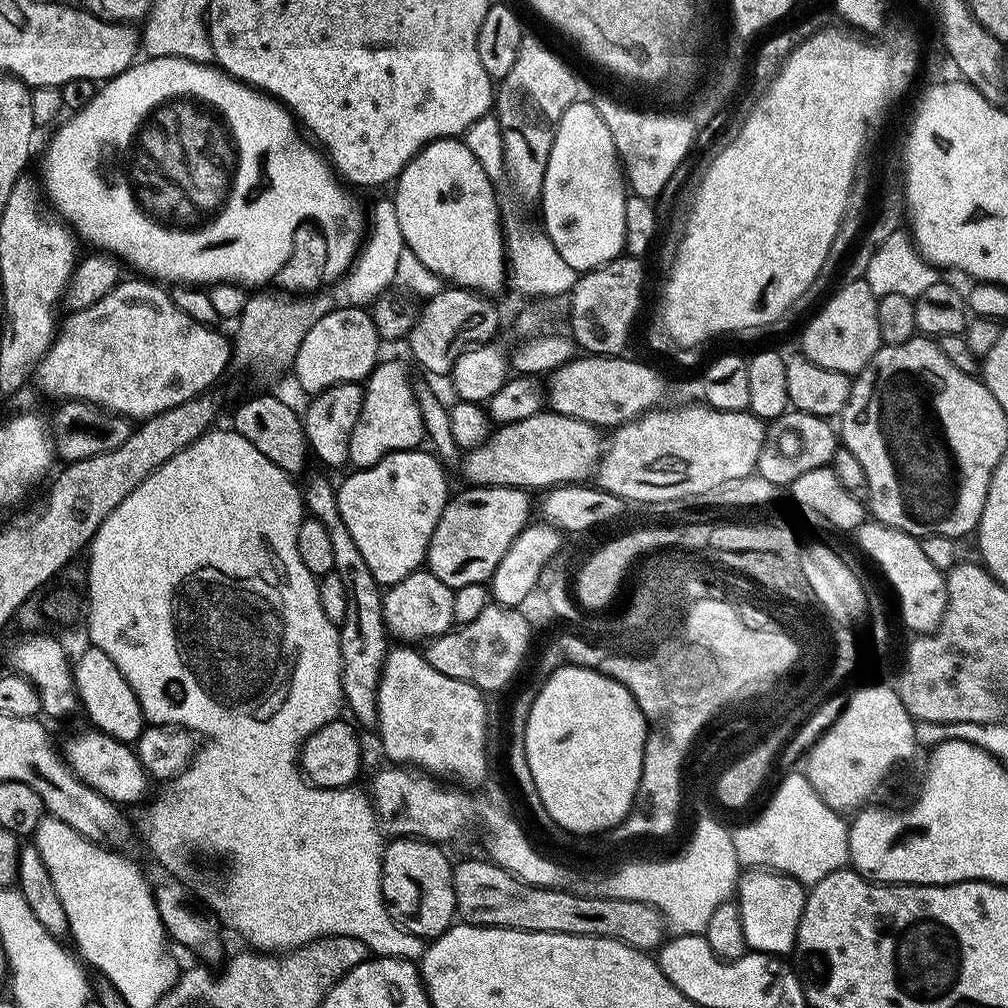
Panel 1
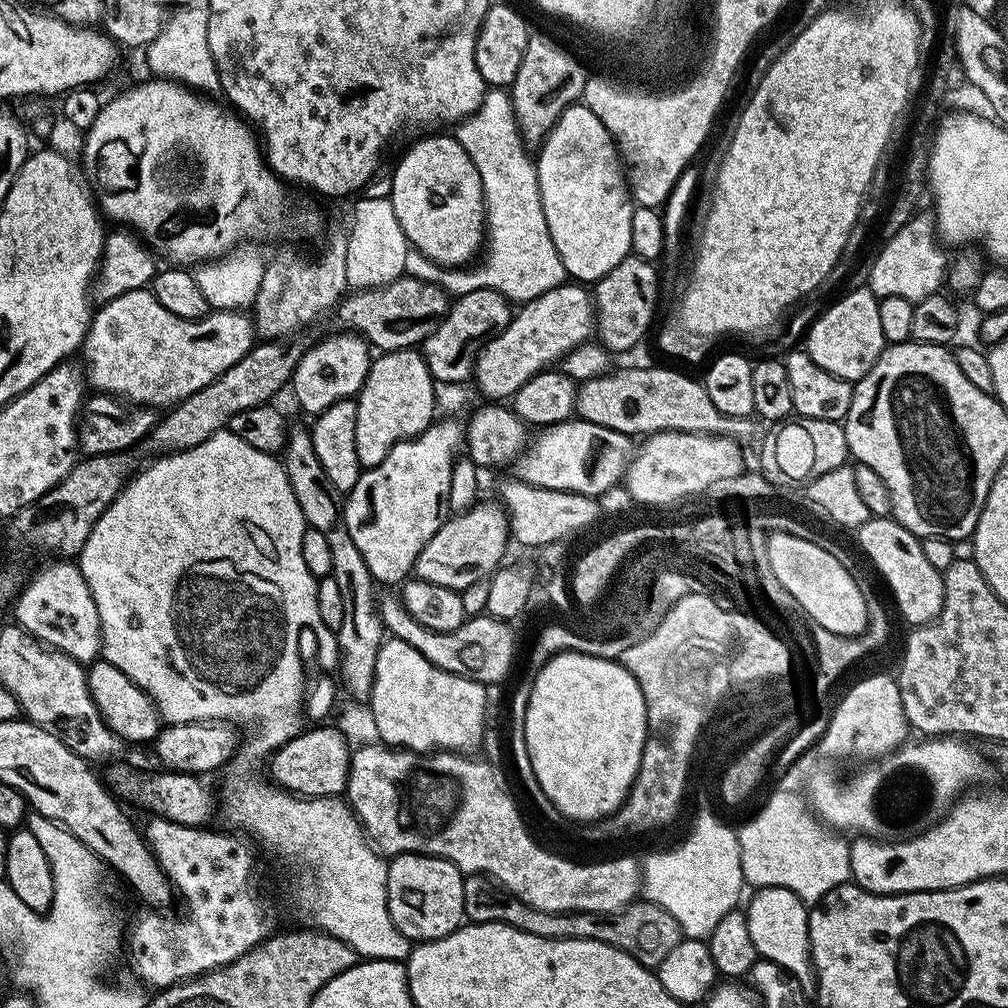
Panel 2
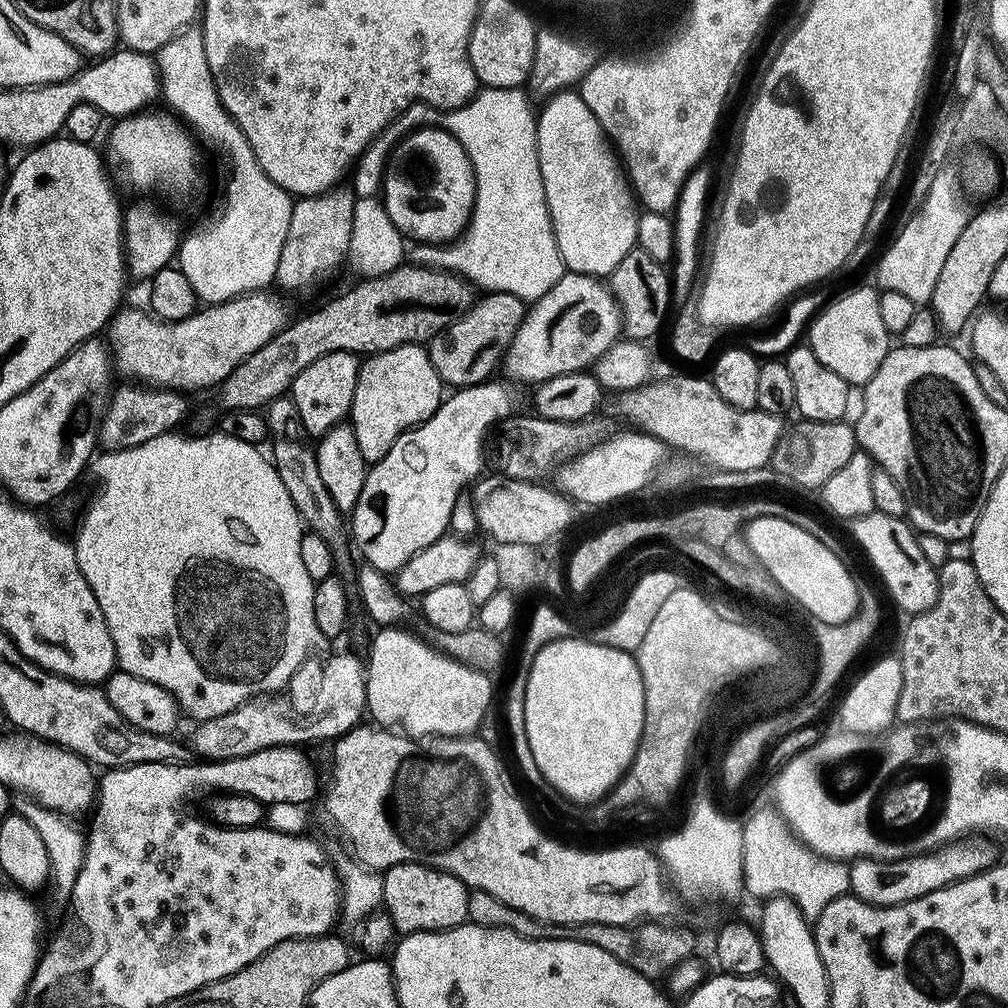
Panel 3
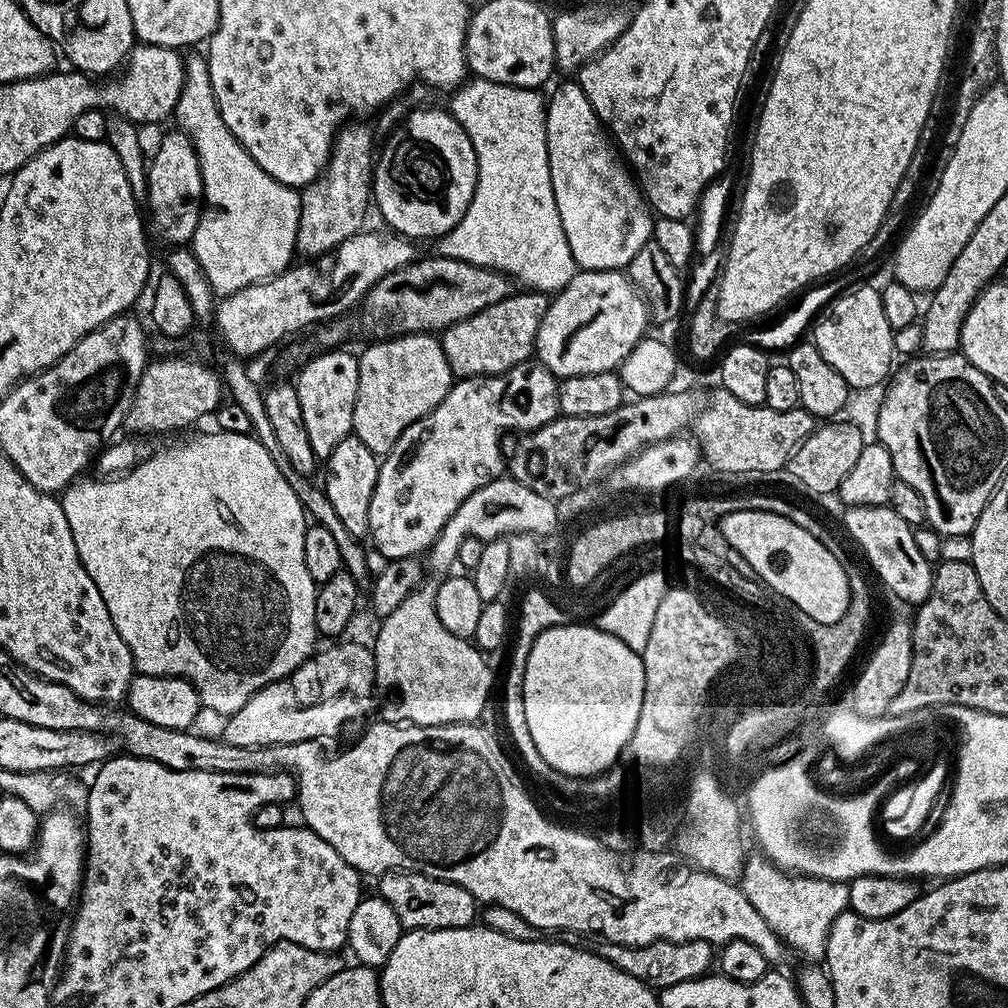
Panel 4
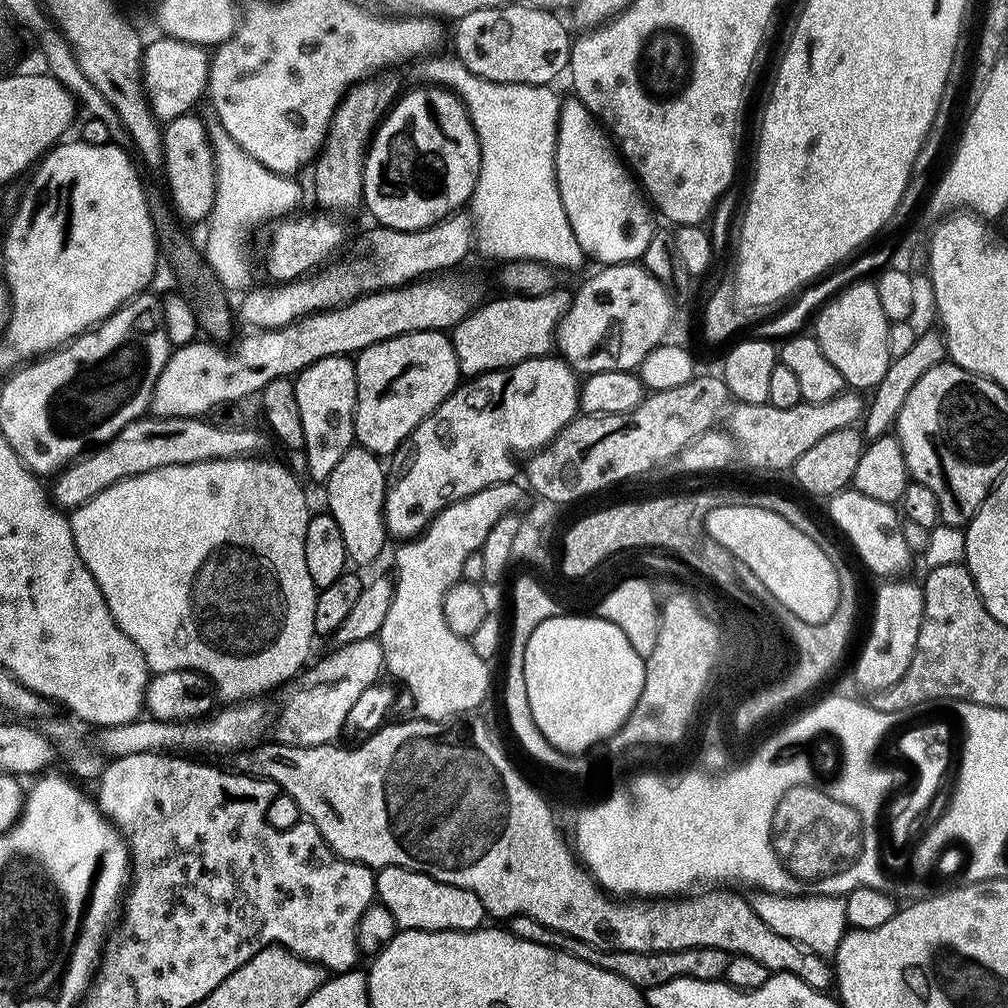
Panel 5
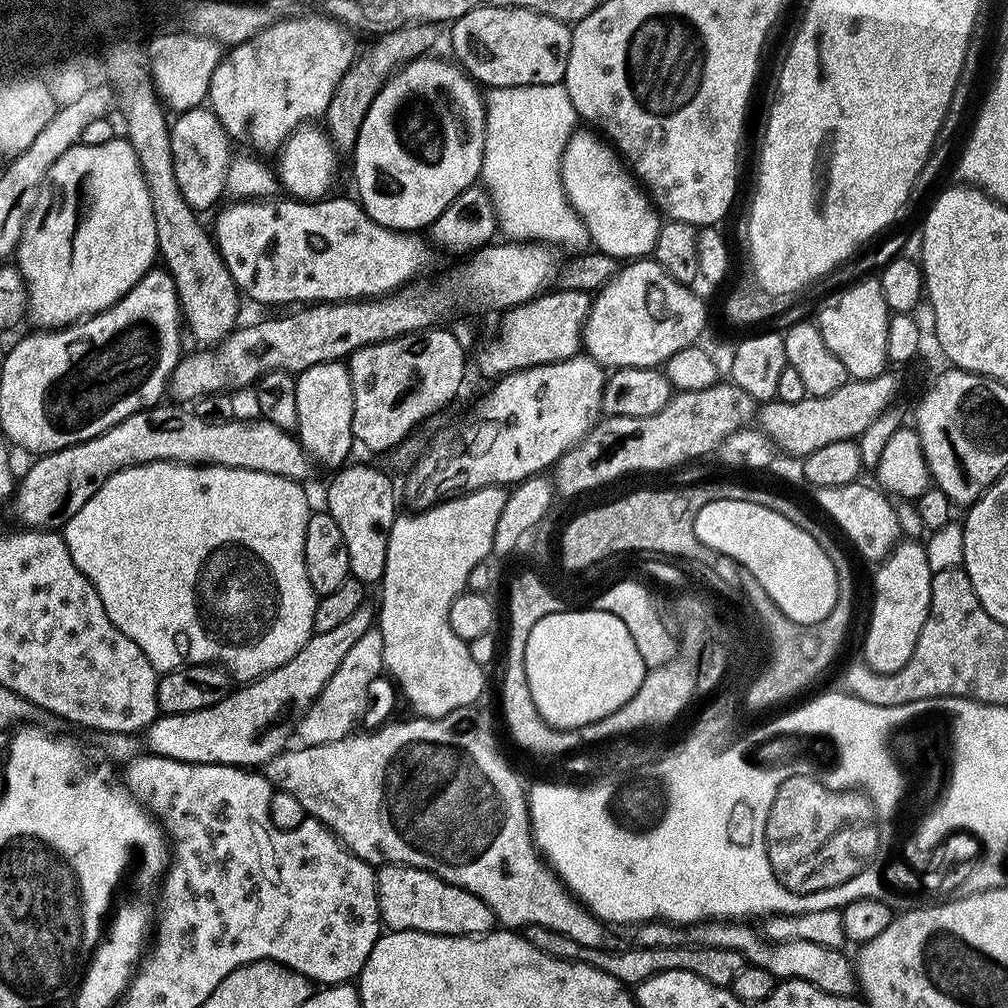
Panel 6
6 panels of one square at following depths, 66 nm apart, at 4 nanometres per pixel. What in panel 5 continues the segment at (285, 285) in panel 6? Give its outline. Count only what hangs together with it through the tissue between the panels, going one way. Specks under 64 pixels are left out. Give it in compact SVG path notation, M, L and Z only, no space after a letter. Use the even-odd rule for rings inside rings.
M328 214L298 215L279 219L267 229L269 232L268 245L264 248L264 272L269 276L269 281L283 282L307 276L309 272L331 261L335 257L332 255L339 250L340 243L344 240L344 228L336 221L339 219Z

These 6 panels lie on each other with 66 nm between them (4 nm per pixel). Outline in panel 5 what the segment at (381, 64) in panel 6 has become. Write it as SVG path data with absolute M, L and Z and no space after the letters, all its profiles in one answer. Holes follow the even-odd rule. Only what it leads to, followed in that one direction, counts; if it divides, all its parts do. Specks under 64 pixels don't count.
M377 74L353 84L341 98L340 105L330 118L324 147L320 149L311 169L312 196L324 207L321 209L325 213L348 212L352 204L361 203L364 195L364 155L368 153L376 125L392 107L394 97L401 91L399 88L399 82L391 80L388 74Z

